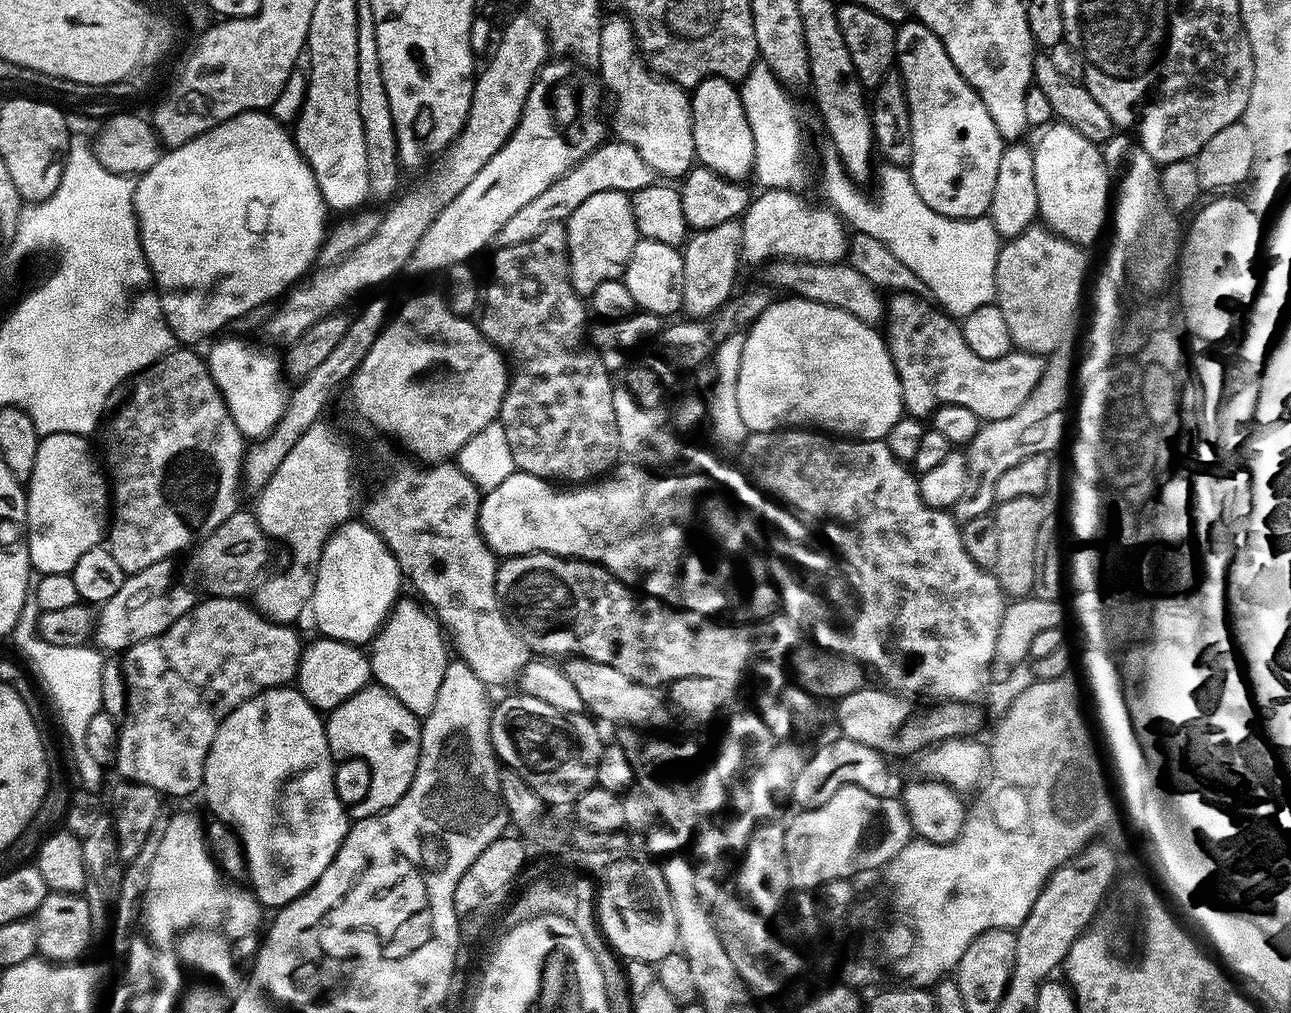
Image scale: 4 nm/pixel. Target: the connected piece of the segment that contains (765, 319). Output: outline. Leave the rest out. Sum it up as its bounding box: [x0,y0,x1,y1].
[736,298,904,440]

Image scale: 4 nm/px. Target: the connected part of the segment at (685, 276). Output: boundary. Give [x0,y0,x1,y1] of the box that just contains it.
[682,219,742,318]

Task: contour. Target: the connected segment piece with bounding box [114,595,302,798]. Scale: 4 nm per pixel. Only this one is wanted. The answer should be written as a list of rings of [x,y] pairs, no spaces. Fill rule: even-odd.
[[[209,595],[207,599],[197,602],[191,612],[182,614],[162,634],[146,638],[146,642],[138,642],[122,653],[128,705],[120,724],[114,768],[123,779],[150,786],[164,798],[199,793],[204,783],[206,758],[220,723],[259,692],[291,685],[300,668],[302,639],[293,625],[269,620],[247,599],[238,596]]]

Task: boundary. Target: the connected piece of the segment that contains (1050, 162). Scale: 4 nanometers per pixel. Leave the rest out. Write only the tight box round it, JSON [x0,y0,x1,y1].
[1031,122,1110,246]

